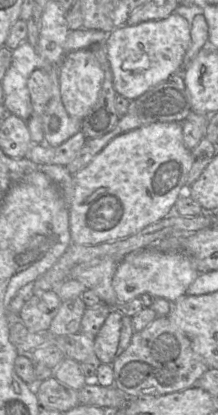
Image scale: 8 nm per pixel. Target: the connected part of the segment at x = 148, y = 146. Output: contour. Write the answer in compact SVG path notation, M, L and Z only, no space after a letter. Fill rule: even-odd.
M180 122L152 123L116 136L87 166L74 174L75 194L72 202L69 204L69 223L72 243L80 245L98 245L109 241L123 239L170 215L174 211L175 202L184 193L190 169L191 150L184 144L182 124Z

